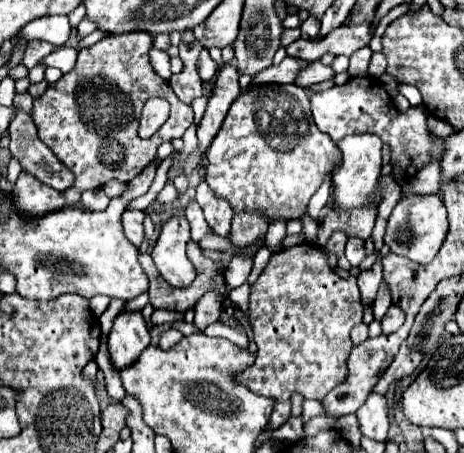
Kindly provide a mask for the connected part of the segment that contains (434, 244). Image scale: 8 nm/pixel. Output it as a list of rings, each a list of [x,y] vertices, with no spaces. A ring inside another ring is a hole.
[[[402,192],[398,204],[394,206],[394,210],[388,218],[384,242],[390,246],[390,252],[404,256],[418,264],[428,264],[438,254],[438,250],[446,238],[446,226],[448,226],[446,208],[442,206],[442,198],[438,198],[438,194],[418,196],[418,194]]]

